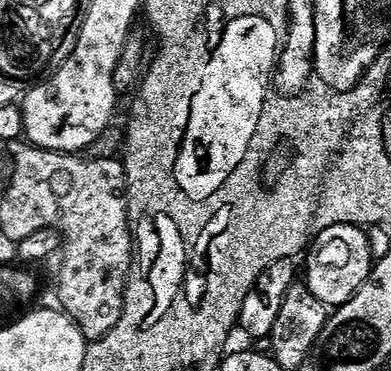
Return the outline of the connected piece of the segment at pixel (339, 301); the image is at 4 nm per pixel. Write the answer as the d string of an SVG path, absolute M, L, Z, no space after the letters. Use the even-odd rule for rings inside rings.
M338 225L322 231L316 237L308 259L308 290L329 307L345 305L366 283L372 273L374 256L372 257L372 241L367 237L365 230L359 225Z

